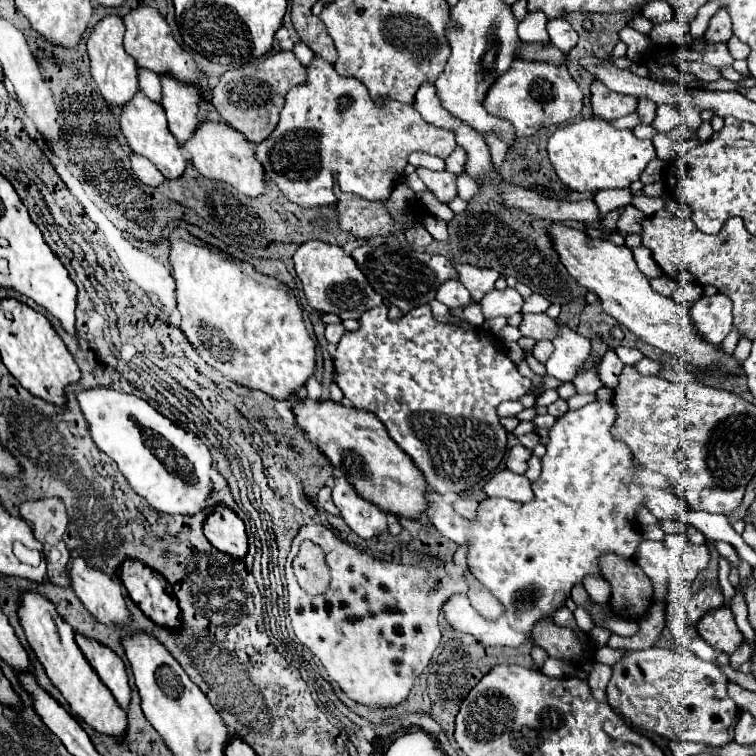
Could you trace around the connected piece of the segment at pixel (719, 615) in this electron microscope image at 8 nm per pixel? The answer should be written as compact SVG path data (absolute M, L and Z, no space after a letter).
M722 606L720 610L708 612L696 624L696 630L718 652L734 654L744 644L744 636L740 634L740 630L734 622L734 614L726 606Z

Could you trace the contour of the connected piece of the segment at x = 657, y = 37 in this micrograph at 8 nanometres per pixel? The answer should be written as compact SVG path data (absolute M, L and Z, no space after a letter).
M668 21L654 25L650 32L650 39L659 46L668 46L673 44L677 47L689 46L692 43L692 37L689 35L688 26L677 23L675 21Z

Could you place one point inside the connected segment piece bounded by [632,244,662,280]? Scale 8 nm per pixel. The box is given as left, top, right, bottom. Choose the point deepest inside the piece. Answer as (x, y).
(647, 265)

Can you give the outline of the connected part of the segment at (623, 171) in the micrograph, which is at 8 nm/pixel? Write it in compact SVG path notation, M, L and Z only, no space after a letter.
M592 116L560 126L548 140L548 156L558 178L572 190L606 190L628 188L640 178L646 164L656 158L652 140L640 140L632 130L618 130L610 120Z

